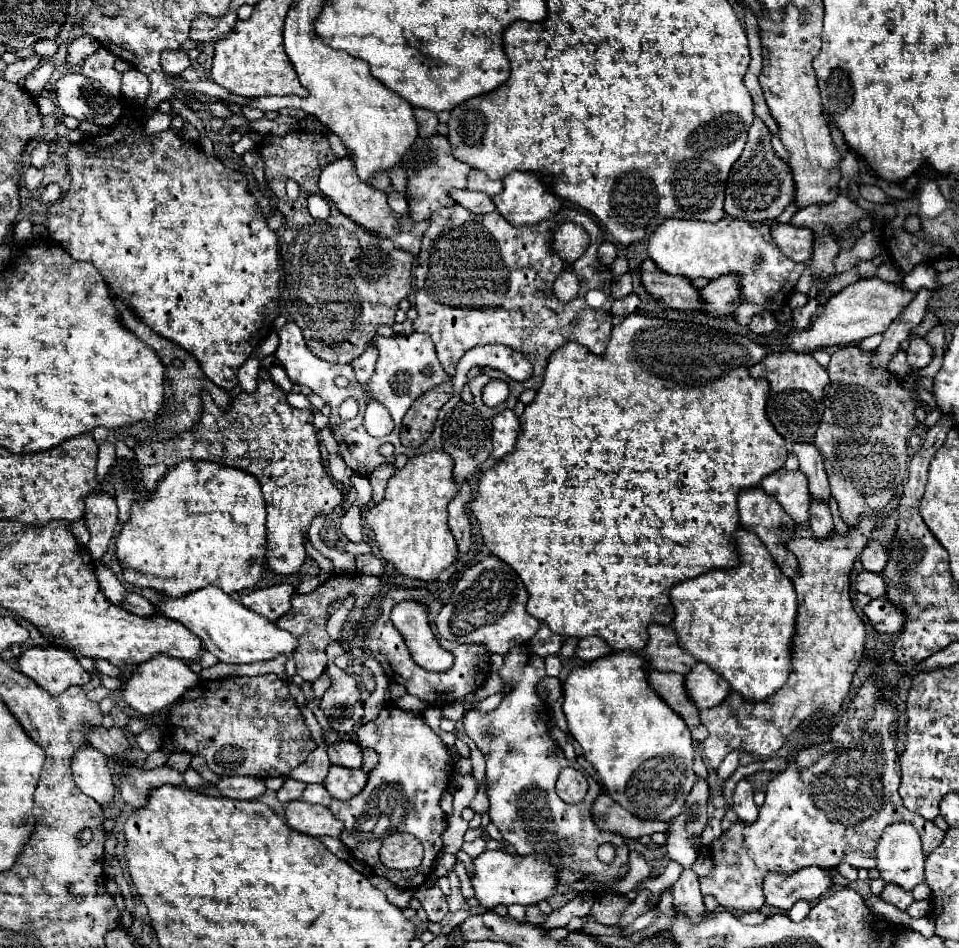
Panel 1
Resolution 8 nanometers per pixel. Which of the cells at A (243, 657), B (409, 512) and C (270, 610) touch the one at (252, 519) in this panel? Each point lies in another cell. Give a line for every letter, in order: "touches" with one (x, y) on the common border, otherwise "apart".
A: touches (198, 589)
B: apart
C: touches (246, 590)

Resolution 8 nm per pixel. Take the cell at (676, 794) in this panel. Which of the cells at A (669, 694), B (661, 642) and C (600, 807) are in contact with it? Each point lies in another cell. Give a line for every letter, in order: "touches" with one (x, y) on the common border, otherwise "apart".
A: touches (668, 705)
B: touches (644, 660)
C: touches (630, 811)

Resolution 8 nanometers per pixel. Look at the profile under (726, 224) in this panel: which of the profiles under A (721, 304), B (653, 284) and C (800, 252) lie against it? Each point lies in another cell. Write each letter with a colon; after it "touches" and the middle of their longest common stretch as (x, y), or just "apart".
A: touches (740, 284)
B: touches (666, 271)
C: touches (787, 256)

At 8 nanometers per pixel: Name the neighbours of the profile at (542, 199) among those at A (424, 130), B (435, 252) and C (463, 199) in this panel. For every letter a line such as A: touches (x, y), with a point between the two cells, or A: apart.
A: apart
B: touches (526, 225)
C: touches (494, 203)

